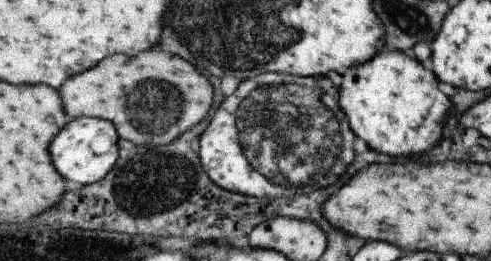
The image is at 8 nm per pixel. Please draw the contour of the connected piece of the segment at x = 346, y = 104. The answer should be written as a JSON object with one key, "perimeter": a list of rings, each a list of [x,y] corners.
{"perimeter":[[[381,48],[367,63],[353,65],[345,73],[340,74],[341,85],[335,87],[337,105],[345,115],[351,131],[367,143],[369,149],[375,149],[379,153],[387,155],[411,155],[411,153],[421,153],[433,147],[439,141],[441,135],[441,123],[445,121],[447,111],[451,109],[451,103],[447,101],[447,96],[437,89],[437,79],[429,69],[421,69],[421,63],[417,60],[405,56],[401,51],[387,50]]]}

